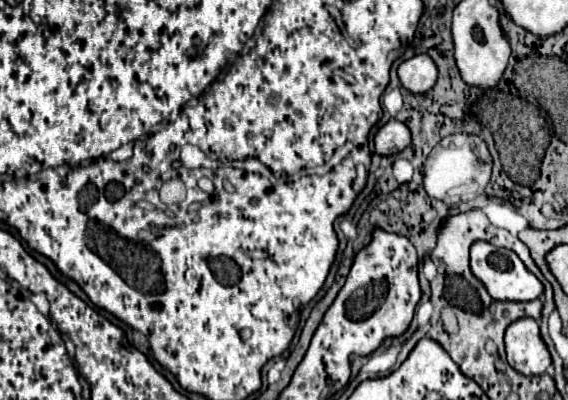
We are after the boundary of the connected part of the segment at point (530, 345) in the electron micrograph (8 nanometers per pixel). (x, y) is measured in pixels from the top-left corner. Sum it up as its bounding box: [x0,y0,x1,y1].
[505,318,551,376]

